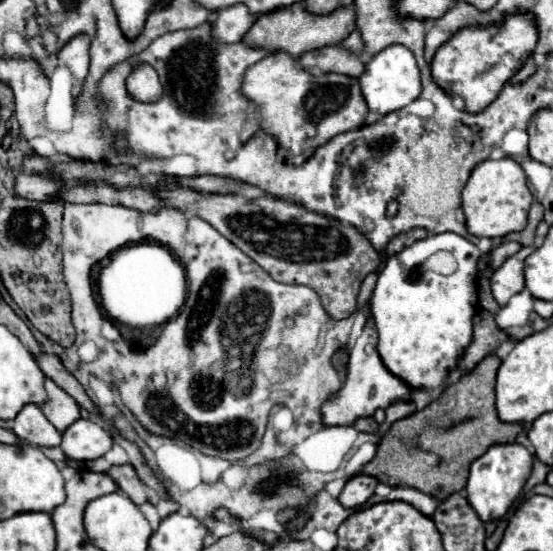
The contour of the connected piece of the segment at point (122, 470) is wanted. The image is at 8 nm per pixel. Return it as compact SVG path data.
M129 464L113 466L107 470L107 476L111 476L115 480L115 484L119 486L119 490L125 492L137 506L149 500L145 484L137 478L137 472L133 466L129 466Z

